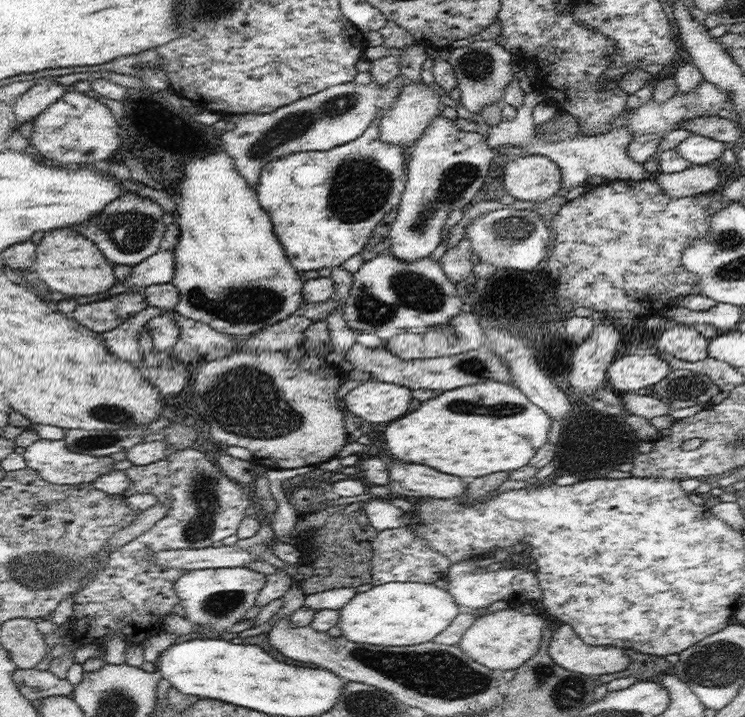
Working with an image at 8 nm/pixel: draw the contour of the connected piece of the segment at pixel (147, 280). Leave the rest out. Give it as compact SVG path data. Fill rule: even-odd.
M160 250L132 267L130 276L125 280L129 286L146 288L154 284L171 282L174 276L175 256L172 250Z

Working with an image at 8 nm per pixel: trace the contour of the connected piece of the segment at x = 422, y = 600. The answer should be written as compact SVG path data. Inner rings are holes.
M387 582L356 593L340 611L337 625L350 642L382 646L412 646L432 641L458 616L459 606L446 588L434 583Z

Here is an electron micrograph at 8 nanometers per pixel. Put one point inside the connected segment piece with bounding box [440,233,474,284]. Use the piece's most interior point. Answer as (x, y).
(456, 263)

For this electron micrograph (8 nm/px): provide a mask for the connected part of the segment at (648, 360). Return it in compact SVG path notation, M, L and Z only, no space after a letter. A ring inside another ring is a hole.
M658 355L624 356L610 364L606 384L618 391L636 391L658 384L670 371L668 364Z

